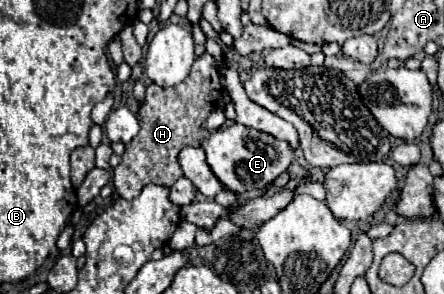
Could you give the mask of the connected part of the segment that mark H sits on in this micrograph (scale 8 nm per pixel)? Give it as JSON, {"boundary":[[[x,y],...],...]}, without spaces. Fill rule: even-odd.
{"boundary":[[[208,52],[194,60],[192,72],[182,84],[174,88],[160,88],[156,84],[150,84],[136,114],[140,122],[140,132],[125,145],[122,164],[114,168],[112,182],[116,192],[122,198],[132,200],[150,182],[172,186],[182,176],[182,168],[178,164],[180,150],[186,146],[198,148],[210,136],[210,132],[204,128],[204,122],[208,114],[214,110],[220,94],[222,84],[218,76],[218,66]]]}

